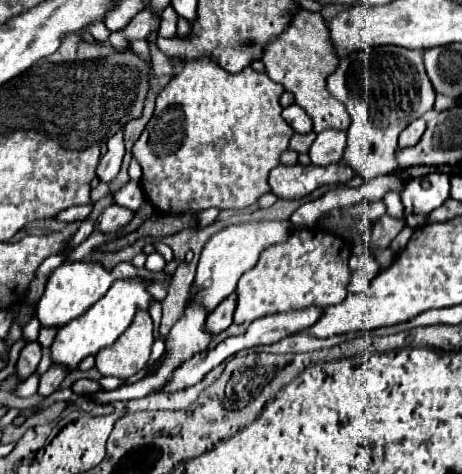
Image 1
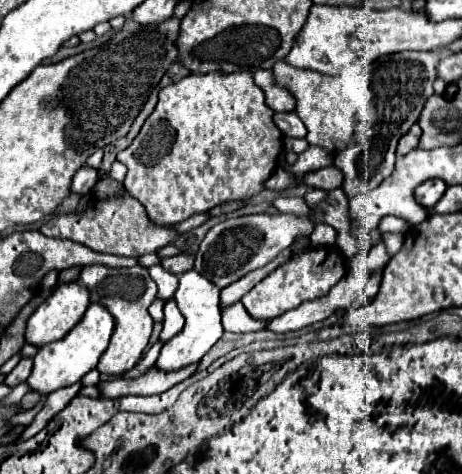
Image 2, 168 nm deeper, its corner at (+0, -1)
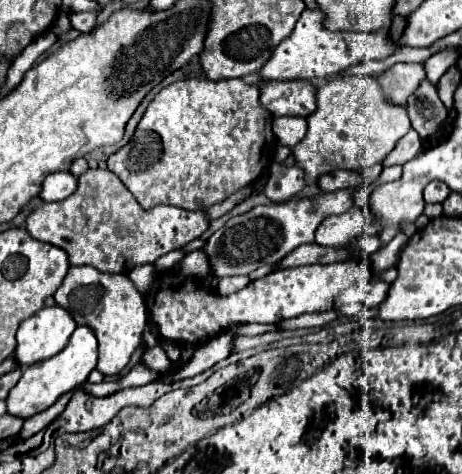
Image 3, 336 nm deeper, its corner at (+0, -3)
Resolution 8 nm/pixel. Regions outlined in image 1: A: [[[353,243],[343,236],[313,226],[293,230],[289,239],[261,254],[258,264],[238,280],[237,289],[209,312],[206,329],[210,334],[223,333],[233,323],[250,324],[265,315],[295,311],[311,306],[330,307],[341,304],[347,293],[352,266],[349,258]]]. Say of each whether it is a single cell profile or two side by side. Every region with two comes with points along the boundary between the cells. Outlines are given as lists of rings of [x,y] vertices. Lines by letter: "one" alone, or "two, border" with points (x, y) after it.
A: two, border (235, 292), (236, 303), (232, 315), (233, 321)

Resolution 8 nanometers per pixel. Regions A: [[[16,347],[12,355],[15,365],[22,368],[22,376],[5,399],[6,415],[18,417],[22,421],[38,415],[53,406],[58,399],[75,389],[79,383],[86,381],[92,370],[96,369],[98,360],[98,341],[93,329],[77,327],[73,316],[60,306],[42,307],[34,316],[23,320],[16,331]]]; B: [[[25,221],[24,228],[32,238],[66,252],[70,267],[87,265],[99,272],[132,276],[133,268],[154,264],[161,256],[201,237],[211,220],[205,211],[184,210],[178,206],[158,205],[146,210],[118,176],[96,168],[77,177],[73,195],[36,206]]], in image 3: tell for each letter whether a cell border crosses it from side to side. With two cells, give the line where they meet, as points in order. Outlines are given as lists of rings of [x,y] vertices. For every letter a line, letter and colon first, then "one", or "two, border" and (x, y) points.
A: two, border (77, 327), (71, 333), (64, 347), (54, 355), (22, 368)
B: one

